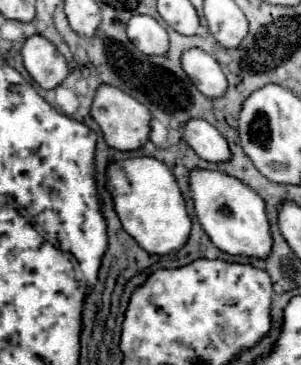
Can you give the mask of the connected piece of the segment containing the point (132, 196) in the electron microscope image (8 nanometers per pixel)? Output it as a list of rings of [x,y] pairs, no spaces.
[[[154,157],[122,159],[118,165],[130,183],[130,193],[118,195],[112,187],[108,187],[108,191],[112,195],[114,211],[124,231],[148,253],[164,255],[180,249],[190,235],[190,217],[186,213],[186,205],[172,171]]]

